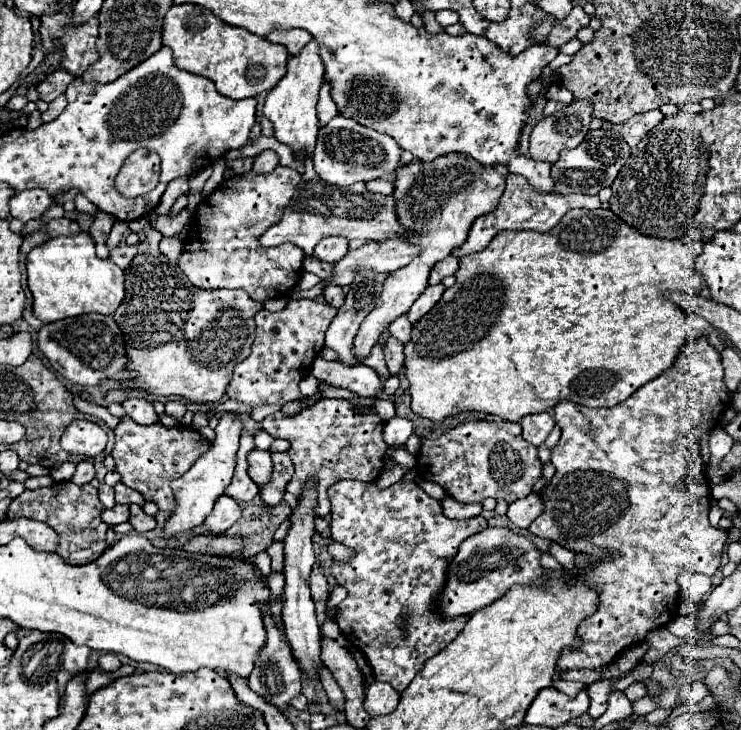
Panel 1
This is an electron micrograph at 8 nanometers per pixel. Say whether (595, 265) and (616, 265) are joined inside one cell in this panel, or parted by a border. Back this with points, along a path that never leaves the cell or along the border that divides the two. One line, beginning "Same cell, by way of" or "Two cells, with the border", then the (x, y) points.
Same cell, by way of (606, 268)

